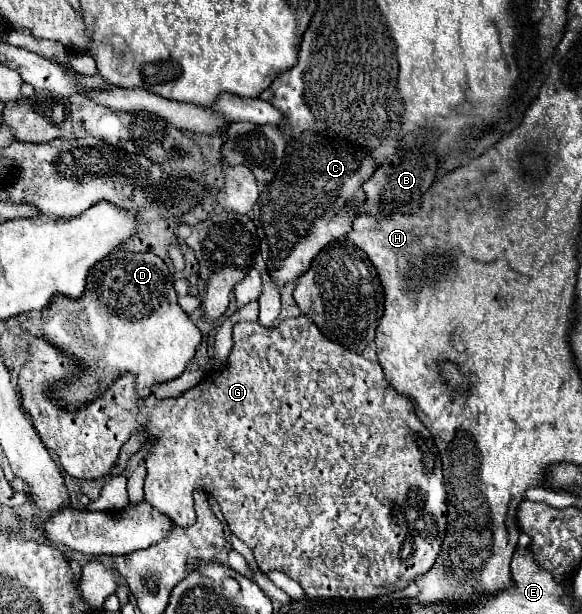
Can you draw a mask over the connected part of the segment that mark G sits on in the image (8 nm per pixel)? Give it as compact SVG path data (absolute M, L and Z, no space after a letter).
M305 316L289 318L279 322L275 328L263 328L257 322L239 322L233 328L233 350L227 360L227 366L219 372L209 374L201 384L187 390L179 398L165 398L159 400L157 396L139 398L137 394L137 378L131 372L121 374L103 394L99 394L95 400L79 406L77 410L65 410L57 398L51 396L51 390L61 382L71 382L77 376L81 376L81 364L57 350L53 344L49 344L45 338L33 338L27 348L27 360L19 372L19 388L21 388L21 400L23 408L29 412L33 426L45 444L49 452L53 452L59 460L59 466L65 474L77 478L77 480L97 480L101 476L107 476L109 470L115 466L115 460L119 456L119 448L133 436L133 434L147 434L147 452L145 452L145 502L149 502L153 508L159 508L165 516L169 516L177 526L187 528L193 524L193 492L199 488L201 492L215 498L219 504L225 522L229 524L231 532L243 540L255 554L257 566L261 572L279 570L285 572L289 578L301 584L305 594L309 598L375 598L381 594L391 594L395 590L403 590L407 584L411 584L417 576L431 570L435 560L439 558L439 548L443 544L443 536L447 532L447 492L443 482L443 466L441 456L435 448L433 436L423 426L423 422L417 418L413 410L413 402L397 394L395 388L387 382L383 370L379 364L369 362L367 358L345 350L343 346L327 340L319 328Z

